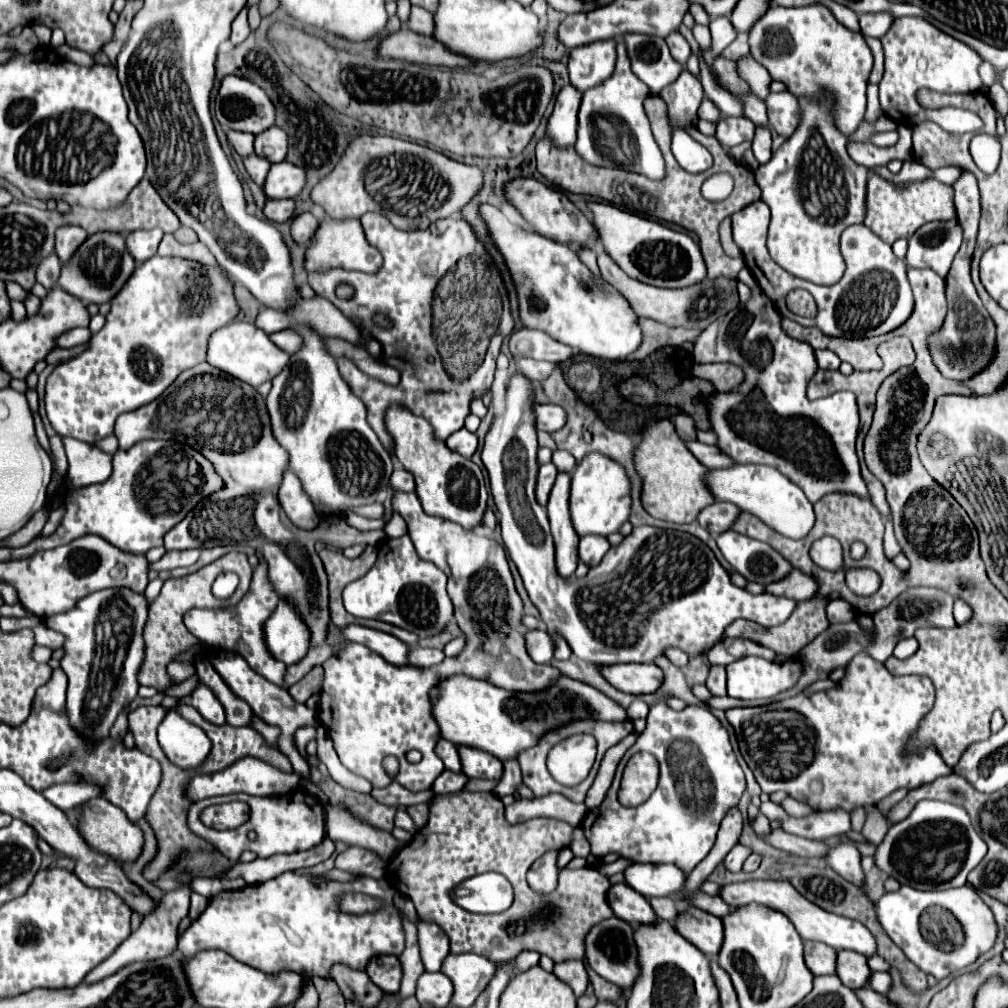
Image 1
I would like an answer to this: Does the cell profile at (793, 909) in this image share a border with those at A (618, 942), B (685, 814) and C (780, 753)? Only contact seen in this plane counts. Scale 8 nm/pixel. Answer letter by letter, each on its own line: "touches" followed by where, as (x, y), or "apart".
A: apart
B: apart
C: apart

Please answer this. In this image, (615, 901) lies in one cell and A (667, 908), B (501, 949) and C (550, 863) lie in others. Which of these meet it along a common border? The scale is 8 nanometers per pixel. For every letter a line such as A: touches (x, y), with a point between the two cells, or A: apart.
A: touches (652, 908)
B: touches (608, 902)
C: apart

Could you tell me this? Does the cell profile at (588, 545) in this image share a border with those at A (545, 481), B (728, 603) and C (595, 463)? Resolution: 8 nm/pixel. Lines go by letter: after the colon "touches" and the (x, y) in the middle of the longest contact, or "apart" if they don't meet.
A: apart
B: touches (602, 558)
C: touches (593, 534)

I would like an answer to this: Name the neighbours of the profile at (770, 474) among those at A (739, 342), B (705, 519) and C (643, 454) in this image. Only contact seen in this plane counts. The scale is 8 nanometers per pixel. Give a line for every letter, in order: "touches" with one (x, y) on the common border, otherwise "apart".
A: touches (782, 475)
B: touches (730, 503)
C: touches (706, 486)

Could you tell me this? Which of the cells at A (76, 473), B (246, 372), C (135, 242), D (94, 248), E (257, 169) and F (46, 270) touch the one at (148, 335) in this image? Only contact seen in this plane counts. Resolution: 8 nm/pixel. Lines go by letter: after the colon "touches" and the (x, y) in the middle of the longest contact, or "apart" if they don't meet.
A: touches (77, 439)
B: touches (212, 334)
C: touches (146, 260)
D: touches (124, 284)
E: apart
F: apart

